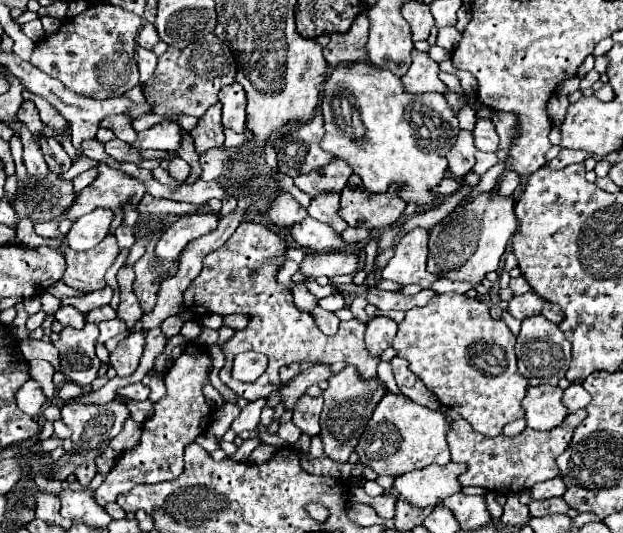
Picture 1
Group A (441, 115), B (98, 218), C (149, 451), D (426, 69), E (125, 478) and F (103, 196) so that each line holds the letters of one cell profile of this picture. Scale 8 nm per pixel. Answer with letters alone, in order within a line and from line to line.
A
B
C E
D
F

